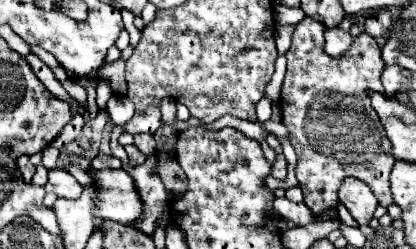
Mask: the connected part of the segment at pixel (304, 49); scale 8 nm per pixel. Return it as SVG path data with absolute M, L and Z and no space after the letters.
M304 18L300 24L296 24L292 32L292 46L286 54L288 58L288 70L286 78L280 90L280 110L282 110L282 124L288 130L290 144L296 150L296 178L298 186L304 192L304 204L310 208L312 216L318 218L320 214L328 210L338 208L338 188L340 182L348 176L362 180L368 184L368 188L374 192L378 198L380 206L390 206L392 204L392 194L390 194L390 172L394 166L394 156L392 156L392 146L388 144L384 126L380 124L368 92L380 92L384 94L384 86L381 82L381 73L384 70L384 62L380 58L380 46L372 36L362 32L360 36L354 38L352 48L344 52L344 56L332 58L324 52L324 24Z

